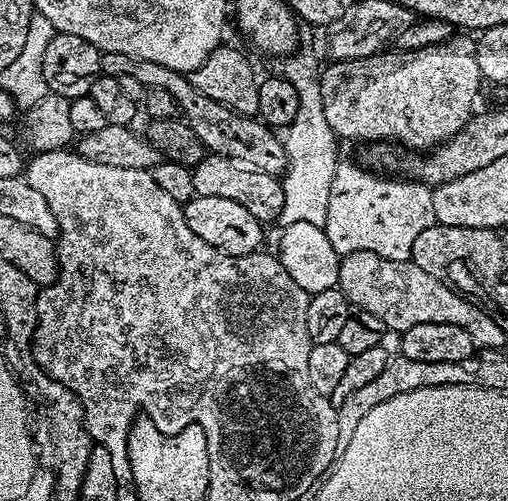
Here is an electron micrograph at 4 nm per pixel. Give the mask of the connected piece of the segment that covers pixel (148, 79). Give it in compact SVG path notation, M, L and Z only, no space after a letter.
M102 53L100 70L107 77L132 75L132 79L140 79L147 89L168 91L168 95L176 99L179 114L190 124L192 131L196 131L200 143L209 152L240 159L265 173L285 174L286 147L283 138L257 116L236 113L227 105L216 103L216 99L208 99L208 95L196 91L187 74L177 73L172 67L160 67L160 63L148 63L148 59L136 59L119 53Z

